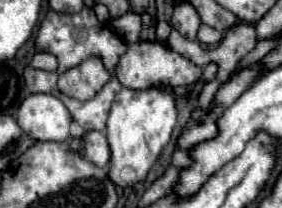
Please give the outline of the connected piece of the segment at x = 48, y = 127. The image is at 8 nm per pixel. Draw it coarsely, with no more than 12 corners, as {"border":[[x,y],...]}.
{"border":[[30,94],[18,110],[34,140],[70,138],[72,114],[52,94]]}

